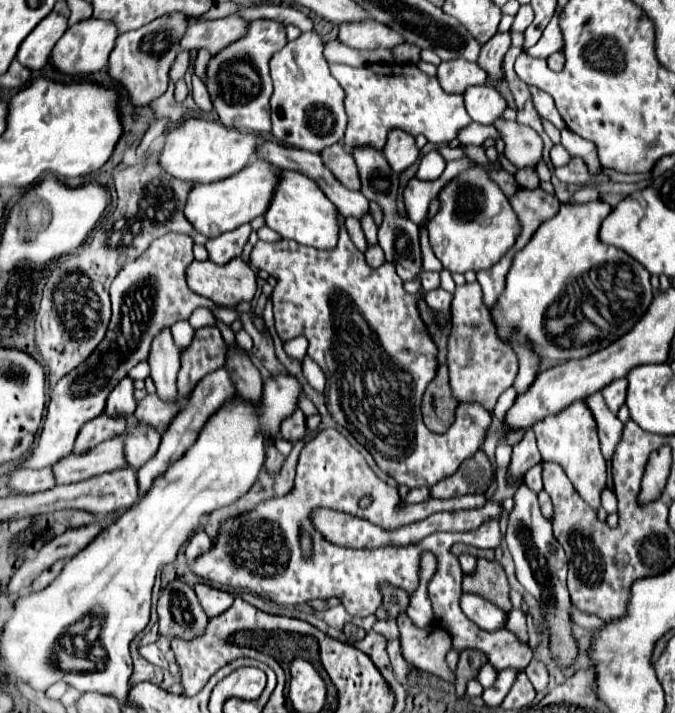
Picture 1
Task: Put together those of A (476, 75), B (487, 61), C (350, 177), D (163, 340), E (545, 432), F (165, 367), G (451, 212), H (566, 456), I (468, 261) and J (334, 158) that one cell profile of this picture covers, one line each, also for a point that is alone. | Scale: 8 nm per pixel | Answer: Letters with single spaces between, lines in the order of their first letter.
A
B
C J
D F
E H
G I

